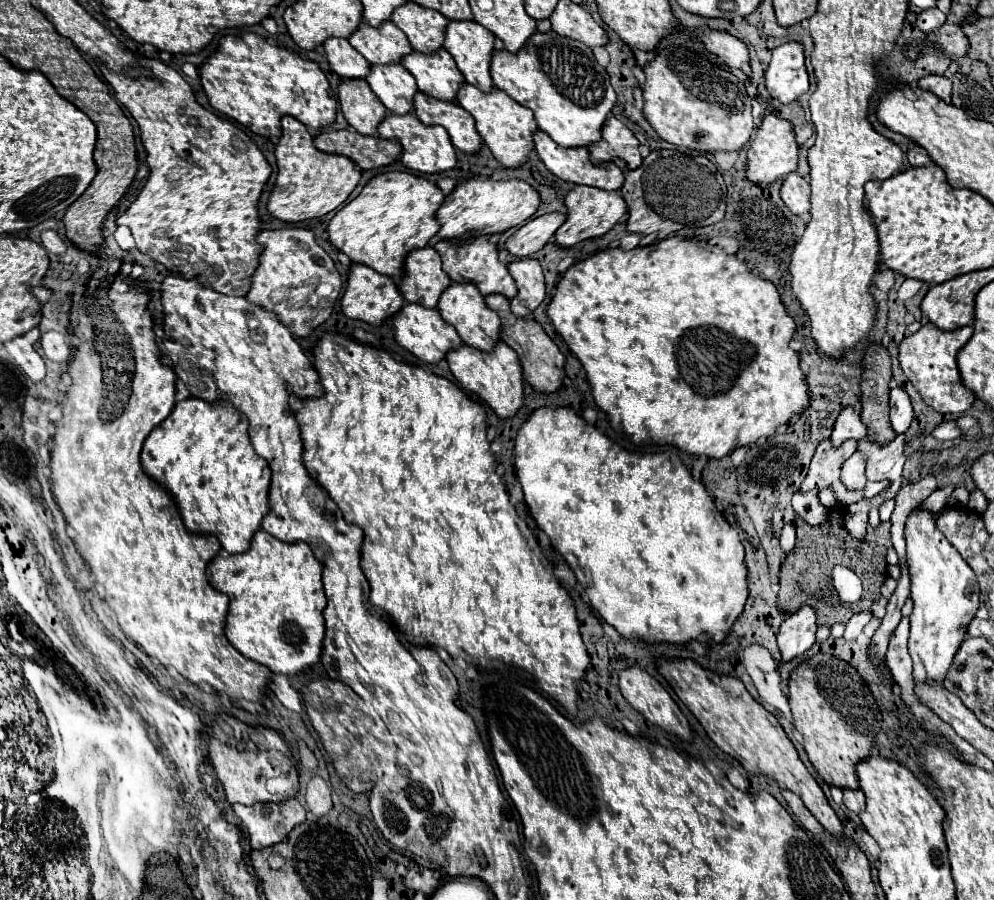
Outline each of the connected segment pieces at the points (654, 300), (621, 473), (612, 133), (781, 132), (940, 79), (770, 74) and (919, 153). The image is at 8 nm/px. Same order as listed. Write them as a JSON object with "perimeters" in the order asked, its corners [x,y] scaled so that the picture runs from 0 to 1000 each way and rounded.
{"perimeters":[[[[672,263],[658,272],[640,274],[636,279],[626,279],[624,274],[610,277],[584,290],[563,308],[559,328],[551,339],[551,352],[557,366],[565,372],[565,377],[571,381],[575,392],[584,399],[586,408],[590,410],[598,446],[612,461],[616,477],[634,483],[634,490],[638,494],[676,494],[692,506],[710,506],[714,510],[726,510],[742,497],[753,497],[761,492],[765,486],[777,483],[781,474],[793,470],[799,461],[809,459],[815,450],[815,432],[805,410],[805,399],[801,390],[795,388],[795,377],[801,368],[801,359],[791,348],[781,319],[775,312],[753,301],[751,292],[744,290],[740,283],[730,283],[722,277],[706,277],[694,266]]],[[[563,452],[563,454],[541,454],[537,457],[531,468],[525,472],[525,477],[519,483],[519,497],[517,497],[517,519],[519,530],[525,539],[527,554],[533,563],[533,572],[539,577],[541,586],[553,597],[555,606],[561,610],[561,614],[569,621],[573,632],[577,634],[581,648],[588,652],[588,657],[594,663],[596,674],[602,679],[602,683],[616,694],[628,710],[642,710],[652,717],[658,714],[678,714],[688,717],[694,712],[704,714],[726,714],[728,708],[734,703],[738,690],[742,690],[751,663],[753,663],[753,630],[748,623],[748,608],[744,601],[742,590],[726,574],[726,570],[720,568],[720,561],[716,552],[712,550],[710,541],[704,534],[698,534],[694,523],[686,517],[682,506],[676,501],[668,503],[634,503],[620,492],[616,492],[610,483],[606,483],[600,474],[592,472],[586,463],[581,463],[575,454]]],[[[614,128],[608,137],[606,154],[600,161],[594,161],[594,177],[598,179],[598,183],[604,183],[624,174],[630,179],[632,188],[640,188],[646,183],[642,161],[644,159],[638,152],[638,148],[618,128]]],[[[771,128],[767,139],[761,143],[753,161],[753,199],[759,203],[779,203],[783,197],[791,197],[803,186],[803,159],[799,154],[799,141],[795,134]]],[[[932,83],[924,90],[924,97],[932,99],[932,101],[938,101],[942,108],[946,108],[948,112],[956,112],[956,106],[958,106],[958,94],[956,90],[950,86],[950,83]]],[[[791,48],[779,54],[769,88],[773,103],[785,114],[797,114],[809,106],[813,101],[809,52],[803,48]]],[[[920,161],[915,168],[913,168],[913,181],[918,183],[918,186],[930,186],[930,183],[936,183],[938,181],[938,177],[936,174],[932,174],[934,170],[930,170],[930,166],[928,163],[924,163],[924,161]]]]}

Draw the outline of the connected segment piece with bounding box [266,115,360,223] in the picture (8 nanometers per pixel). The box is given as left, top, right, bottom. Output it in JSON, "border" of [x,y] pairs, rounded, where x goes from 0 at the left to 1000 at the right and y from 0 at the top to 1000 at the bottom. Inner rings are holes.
{"border":[[[290,128],[284,130],[284,152],[278,163],[278,181],[280,181],[280,199],[268,230],[274,241],[286,248],[318,243],[336,234],[352,219],[352,214],[358,210],[362,201],[362,190],[352,177],[344,172],[322,170],[316,163],[310,143],[300,132]]]}

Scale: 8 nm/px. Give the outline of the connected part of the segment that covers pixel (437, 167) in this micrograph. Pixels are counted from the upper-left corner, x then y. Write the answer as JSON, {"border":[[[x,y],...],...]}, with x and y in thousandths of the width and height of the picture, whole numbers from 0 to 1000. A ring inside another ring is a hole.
{"border":[[[416,126],[410,128],[390,128],[382,141],[380,141],[380,150],[384,154],[398,154],[404,161],[404,183],[412,190],[421,190],[421,192],[429,192],[429,194],[437,194],[437,192],[447,192],[453,190],[459,183],[459,166],[455,163],[455,157],[449,148],[449,143],[445,141],[429,141],[421,134],[421,130]]]}

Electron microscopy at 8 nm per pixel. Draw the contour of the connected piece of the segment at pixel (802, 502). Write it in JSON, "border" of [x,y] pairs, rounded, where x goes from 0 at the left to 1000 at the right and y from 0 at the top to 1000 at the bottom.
{"border":[[[805,543],[797,552],[797,563],[803,574],[807,574],[813,583],[825,583],[831,577],[833,566],[823,557],[821,548],[807,548]]]}

